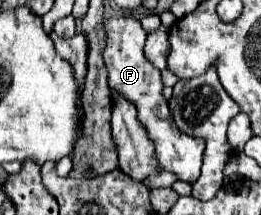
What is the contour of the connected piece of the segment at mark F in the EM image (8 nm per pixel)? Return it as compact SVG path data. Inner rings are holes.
M132 16L110 18L104 22L104 30L106 30L106 46L102 50L102 58L104 58L104 66L108 70L110 94L124 96L128 102L132 102L136 106L138 120L146 128L148 138L154 142L154 158L158 162L158 168L166 170L166 172L174 172L178 180L194 184L200 176L204 140L186 136L174 124L172 114L168 110L168 102L162 96L164 86L160 80L160 70L150 66L150 60L144 56L146 32L140 26L140 20L136 20Z

